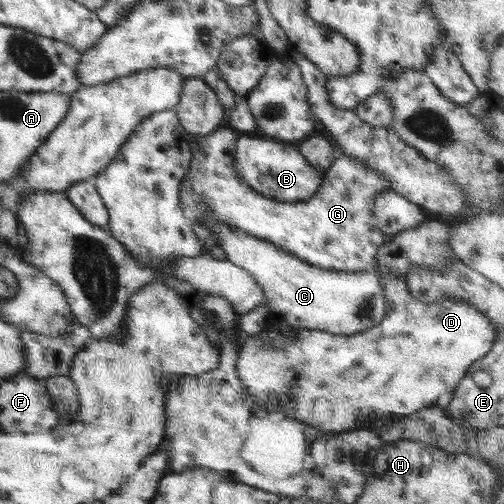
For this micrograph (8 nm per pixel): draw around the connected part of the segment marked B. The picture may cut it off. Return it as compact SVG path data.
M239 132L234 150L234 167L236 173L250 185L260 191L266 198L272 198L278 202L306 201L313 197L324 180L324 169L314 167L306 161L306 157L296 150L288 147L281 141L263 140L254 138Z

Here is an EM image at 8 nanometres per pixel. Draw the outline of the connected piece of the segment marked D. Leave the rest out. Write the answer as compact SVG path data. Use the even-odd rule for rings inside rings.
M384 267L380 269L380 282L382 282L382 286L384 286L387 314L380 324L364 332L352 335L340 335L326 331L298 329L298 331L294 331L294 339L277 341L276 345L268 345L268 341L266 341L264 337L244 337L244 342L237 358L236 371L238 377L240 377L240 381L248 387L248 393L250 393L250 399L252 399L254 406L255 403L259 403L262 406L266 405L269 412L278 411L273 405L276 404L276 400L286 400L286 397L288 397L290 393L293 393L292 401L287 407L287 416L293 416L295 420L304 422L308 426L310 433L318 431L318 433L322 434L339 434L340 432L349 432L349 430L361 428L362 425L373 424L375 420L381 420L384 424L390 422L392 419L396 420L402 416L409 416L432 405L445 392L453 392L456 386L460 384L460 380L466 376L468 368L492 350L494 342L498 340L496 333L494 333L494 327L492 327L490 319L480 313L472 303L468 304L468 301L462 301L462 299L456 299L456 297L446 297L444 301L438 303L416 301L416 299L410 295L410 291L408 291L406 278L407 275L392 273L392 271L384 269Z

